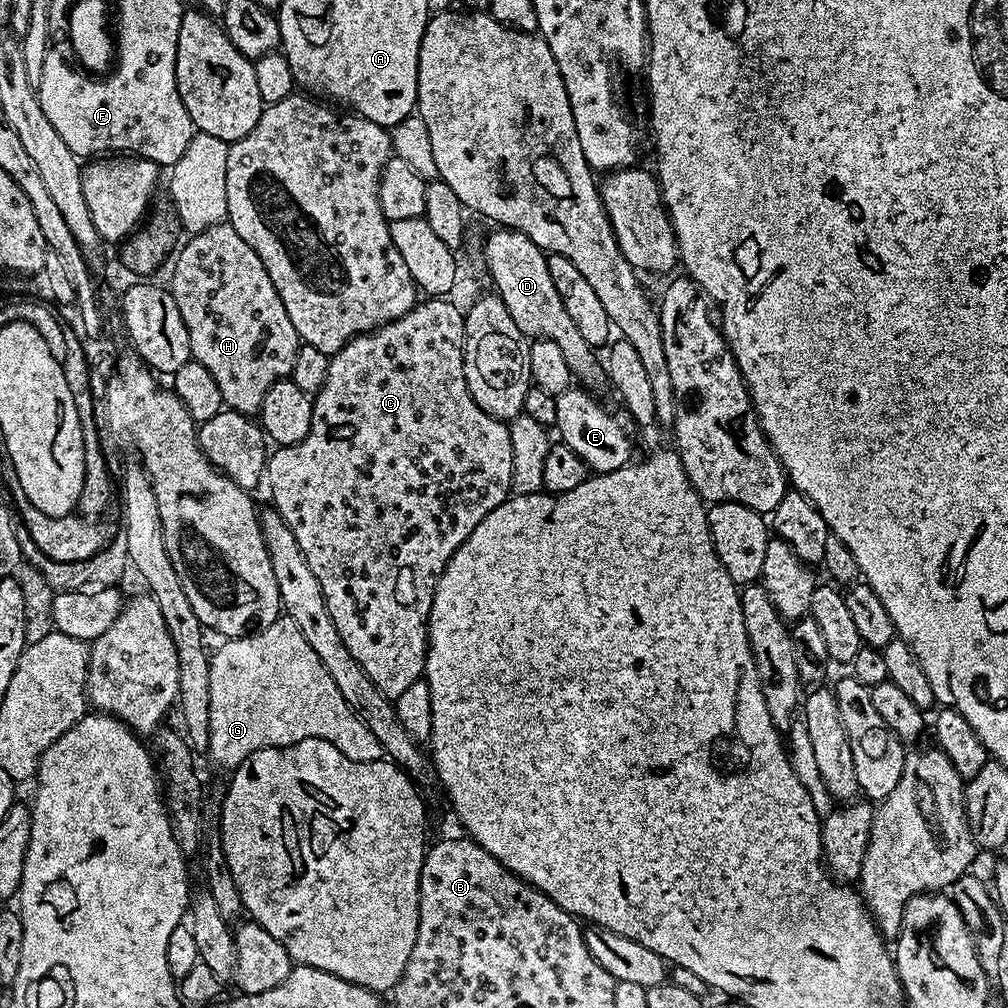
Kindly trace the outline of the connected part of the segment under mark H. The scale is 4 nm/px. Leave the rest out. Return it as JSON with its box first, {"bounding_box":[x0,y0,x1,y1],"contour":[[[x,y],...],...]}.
{"bounding_box":[170,224,302,417],"contour":[[[209,224],[206,231],[187,238],[184,249],[182,244],[174,256],[176,265],[172,268],[170,291],[182,314],[182,322],[186,322],[186,334],[190,334],[192,359],[214,374],[214,382],[218,382],[218,390],[222,390],[225,409],[255,417],[270,386],[291,377],[302,343],[300,335],[294,330],[294,322],[290,322],[290,314],[286,314],[286,306],[282,306],[278,290],[274,290],[274,282],[270,282],[270,274],[266,274],[266,266],[262,266],[262,258],[254,254],[232,224]]]}

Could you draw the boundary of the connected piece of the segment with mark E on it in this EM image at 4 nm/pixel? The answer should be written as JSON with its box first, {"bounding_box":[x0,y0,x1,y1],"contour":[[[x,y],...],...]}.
{"bounding_box":[554,386,633,473],"contour":[[[573,386],[567,392],[560,393],[556,397],[558,418],[554,428],[555,431],[560,431],[559,439],[562,443],[570,446],[570,450],[574,450],[574,454],[578,454],[578,458],[582,458],[584,465],[593,473],[613,472],[623,468],[633,459],[632,440],[624,429],[625,421],[603,412],[591,399],[595,400],[579,386]]]}

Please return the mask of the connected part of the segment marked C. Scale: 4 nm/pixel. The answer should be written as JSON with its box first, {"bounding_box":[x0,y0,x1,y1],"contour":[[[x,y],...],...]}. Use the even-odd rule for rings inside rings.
{"bounding_box":[266,298,512,701],"contour":[[[448,298],[421,299],[402,318],[384,324],[362,336],[355,336],[348,345],[330,357],[330,370],[320,392],[315,393],[312,402],[312,425],[310,434],[297,444],[285,444],[275,449],[276,453],[266,460],[266,484],[272,491],[271,503],[286,526],[298,538],[318,586],[326,598],[330,618],[346,642],[346,650],[366,670],[370,682],[382,690],[389,700],[396,701],[409,686],[424,675],[424,663],[428,657],[428,619],[434,602],[434,590],[452,559],[452,555],[470,538],[474,526],[490,514],[512,492],[512,451],[510,430],[502,420],[495,420],[474,402],[464,377],[464,312],[456,309]]]}

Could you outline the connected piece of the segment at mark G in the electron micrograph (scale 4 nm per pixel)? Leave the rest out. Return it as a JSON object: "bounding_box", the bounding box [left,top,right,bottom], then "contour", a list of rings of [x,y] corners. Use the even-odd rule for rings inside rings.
{"bounding_box":[207,616,385,770],"contour":[[[277,616],[269,628],[259,629],[258,634],[228,638],[217,652],[210,656],[210,742],[207,755],[227,770],[235,770],[250,754],[267,748],[285,748],[306,738],[322,738],[346,754],[354,762],[374,762],[385,759],[384,747],[370,734],[370,730],[346,706],[334,678],[326,674],[326,666],[314,654],[310,642],[294,626],[289,616]]]}

